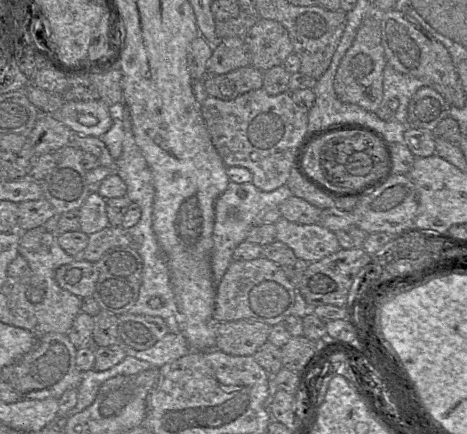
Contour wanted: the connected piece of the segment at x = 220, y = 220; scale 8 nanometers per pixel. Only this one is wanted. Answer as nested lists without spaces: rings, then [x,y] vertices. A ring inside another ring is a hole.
[[[229,181],[229,184],[228,184],[226,190],[220,195],[220,197],[215,202],[215,223],[214,223],[213,234],[212,234],[213,247],[212,247],[212,250],[211,250],[211,261],[210,261],[212,279],[213,279],[213,282],[214,282],[215,289],[216,289],[217,283],[221,281],[221,279],[223,278],[224,274],[226,273],[228,267],[231,265],[231,263],[233,261],[233,252],[234,252],[235,248],[241,242],[245,241],[248,232],[250,231],[250,229],[254,225],[265,224],[265,223],[260,223],[260,213],[262,211],[265,211],[266,209],[271,209],[273,207],[279,207],[282,202],[284,202],[286,199],[288,199],[291,196],[292,196],[292,192],[290,191],[290,189],[288,188],[287,185],[283,185],[283,186],[277,188],[276,190],[274,190],[272,192],[264,192],[264,191],[258,189],[252,182],[249,182],[249,183],[235,183],[235,182]]]

